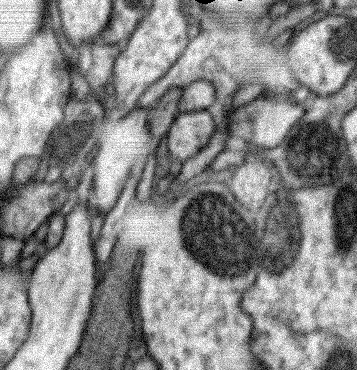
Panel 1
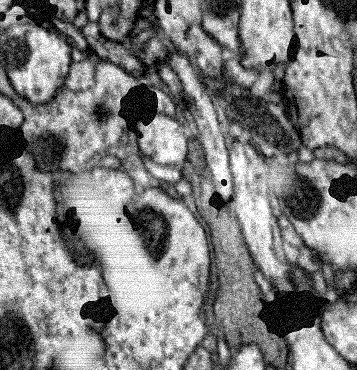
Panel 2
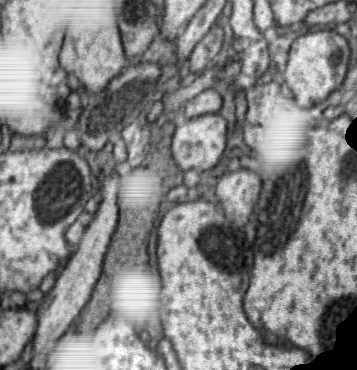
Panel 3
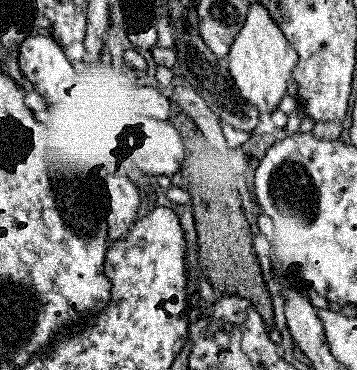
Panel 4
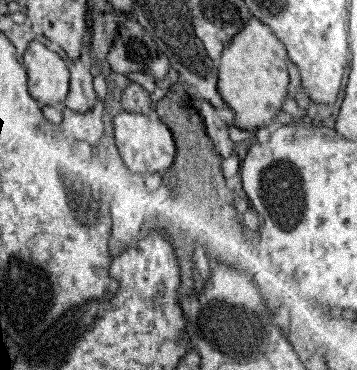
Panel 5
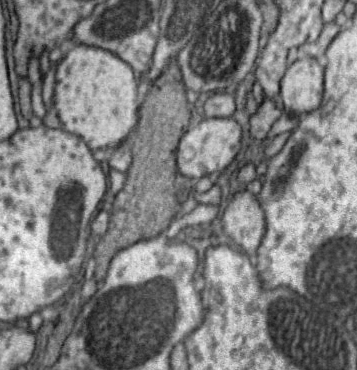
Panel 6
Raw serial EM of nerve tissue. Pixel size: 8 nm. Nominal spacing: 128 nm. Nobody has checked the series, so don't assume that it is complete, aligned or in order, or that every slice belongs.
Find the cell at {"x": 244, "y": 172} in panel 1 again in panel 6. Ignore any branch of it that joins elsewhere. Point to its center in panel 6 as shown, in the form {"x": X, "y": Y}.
{"x": 242, "y": 220}

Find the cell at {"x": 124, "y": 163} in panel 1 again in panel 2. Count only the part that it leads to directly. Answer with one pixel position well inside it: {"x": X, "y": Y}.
{"x": 260, "y": 230}

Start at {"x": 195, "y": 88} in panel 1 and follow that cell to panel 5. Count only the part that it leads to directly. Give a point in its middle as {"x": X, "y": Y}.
{"x": 135, "y": 99}

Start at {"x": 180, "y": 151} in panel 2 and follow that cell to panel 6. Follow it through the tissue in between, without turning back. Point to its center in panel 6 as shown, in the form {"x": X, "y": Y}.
{"x": 208, "y": 149}

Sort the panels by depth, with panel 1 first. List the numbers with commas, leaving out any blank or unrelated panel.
1, 2, 3, 4, 5, 6

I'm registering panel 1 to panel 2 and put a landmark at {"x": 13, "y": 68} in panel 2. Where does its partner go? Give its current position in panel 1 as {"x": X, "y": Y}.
{"x": 343, "y": 68}

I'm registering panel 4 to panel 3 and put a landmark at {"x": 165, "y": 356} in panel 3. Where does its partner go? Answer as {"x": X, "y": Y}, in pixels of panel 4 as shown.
{"x": 191, "y": 356}

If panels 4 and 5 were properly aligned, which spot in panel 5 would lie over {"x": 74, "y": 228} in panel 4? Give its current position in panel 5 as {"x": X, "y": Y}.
{"x": 82, "y": 233}

